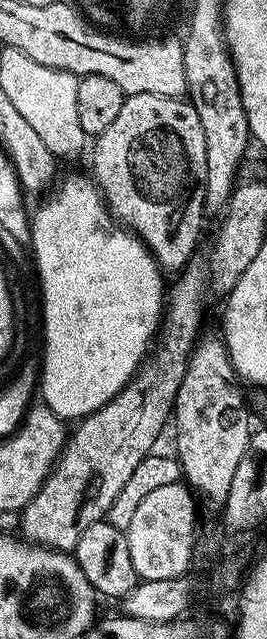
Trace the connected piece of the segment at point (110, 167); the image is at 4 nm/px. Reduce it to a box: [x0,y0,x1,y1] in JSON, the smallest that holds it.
[91,93,207,271]

